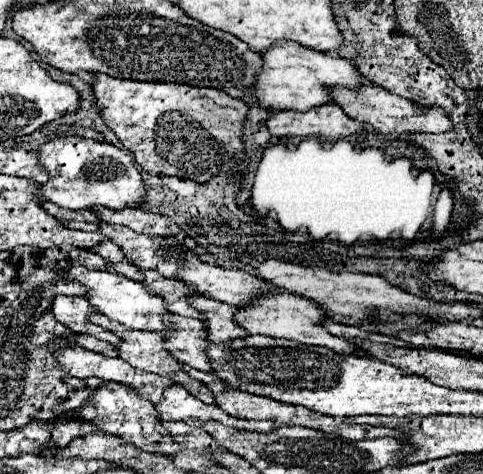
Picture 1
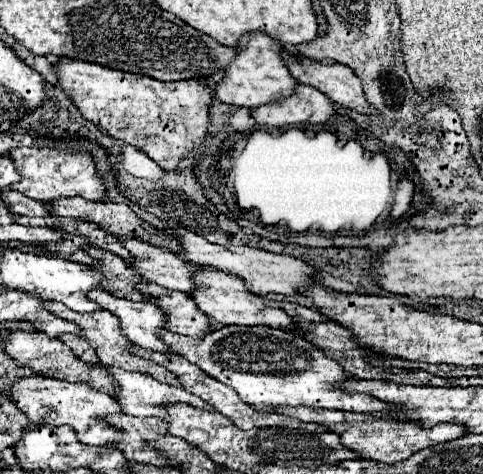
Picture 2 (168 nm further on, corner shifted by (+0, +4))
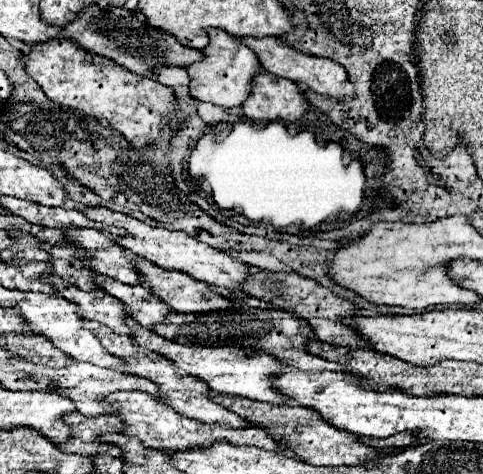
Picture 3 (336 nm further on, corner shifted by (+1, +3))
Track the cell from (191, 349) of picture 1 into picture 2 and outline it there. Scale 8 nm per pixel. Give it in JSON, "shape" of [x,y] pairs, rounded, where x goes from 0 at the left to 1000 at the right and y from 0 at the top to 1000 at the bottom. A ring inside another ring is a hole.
{"shape":[[[213,608],[188,612],[184,629],[193,629],[193,637],[201,637],[213,654],[242,667],[251,705],[259,705],[259,713],[267,713],[275,726],[284,726],[292,734],[325,738],[325,743],[350,738],[346,726],[321,705],[325,696],[333,696],[333,688],[342,679],[342,667],[333,662],[333,654],[321,641],[238,629],[234,620],[217,616]]]}

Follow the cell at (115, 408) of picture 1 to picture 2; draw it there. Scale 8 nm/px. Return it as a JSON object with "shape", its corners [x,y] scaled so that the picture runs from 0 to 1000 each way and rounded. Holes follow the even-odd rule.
{"shape":[[[68,793],[68,797],[52,797],[43,806],[31,806],[27,814],[19,814],[19,823],[10,831],[14,831],[14,840],[23,840],[31,848],[35,865],[43,865],[60,882],[60,890],[114,895],[114,899],[139,895],[143,903],[155,907],[164,932],[176,932],[184,941],[226,941],[238,928],[246,928],[255,916],[255,911],[230,903],[226,895],[217,895],[213,886],[201,886],[213,873],[251,869],[251,861],[226,831],[197,823],[184,810],[172,810],[172,806],[147,810],[135,802]]]}

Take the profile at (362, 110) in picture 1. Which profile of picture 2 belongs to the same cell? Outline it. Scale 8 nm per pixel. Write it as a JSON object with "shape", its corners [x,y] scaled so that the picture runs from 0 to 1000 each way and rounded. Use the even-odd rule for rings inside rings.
{"shape":[[[582,114],[594,131],[602,160],[623,173],[656,186],[681,211],[710,228],[739,232],[747,241],[781,241],[756,211],[752,186],[735,152],[714,135],[665,135],[660,127],[623,118],[623,114]]]}

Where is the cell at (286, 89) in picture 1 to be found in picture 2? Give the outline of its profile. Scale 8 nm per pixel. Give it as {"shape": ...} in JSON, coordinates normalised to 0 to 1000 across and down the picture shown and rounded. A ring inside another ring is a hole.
{"shape":[[[540,68],[503,72],[487,105],[491,105],[491,118],[462,148],[462,160],[449,173],[449,186],[441,190],[453,215],[478,219],[478,224],[524,228],[524,224],[540,224],[561,211],[582,211],[607,198],[607,181],[615,181],[615,169],[607,169],[607,160],[598,156],[598,143],[590,127],[582,122],[582,105],[590,101],[573,84]]]}

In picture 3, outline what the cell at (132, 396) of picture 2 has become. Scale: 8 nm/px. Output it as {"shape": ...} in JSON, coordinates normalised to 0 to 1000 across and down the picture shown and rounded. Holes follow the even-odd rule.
{"shape":[[[41,762],[41,766],[33,766],[33,778],[58,783],[58,791],[66,791],[66,800],[108,800],[108,808],[124,808],[124,833],[141,833],[157,850],[157,863],[174,876],[186,876],[186,880],[232,876],[240,867],[240,859],[236,859],[236,850],[219,850],[215,842],[240,825],[302,825],[311,833],[331,833],[331,821],[311,800],[294,800],[282,791],[261,791],[261,787],[244,787],[232,778],[199,774],[190,766],[153,766],[153,770],[133,774],[133,778],[108,778],[108,774],[66,770],[58,762]]]}

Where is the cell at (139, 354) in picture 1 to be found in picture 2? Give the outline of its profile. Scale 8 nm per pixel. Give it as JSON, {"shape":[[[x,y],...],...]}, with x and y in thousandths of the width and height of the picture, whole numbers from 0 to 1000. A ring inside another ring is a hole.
{"shape":[[[93,637],[93,654],[101,654],[106,662],[118,662],[118,671],[130,671],[130,675],[139,675],[139,679],[159,684],[159,688],[168,692],[168,705],[159,705],[159,709],[164,709],[164,713],[176,713],[176,717],[201,738],[201,751],[205,751],[205,759],[209,759],[217,772],[242,772],[242,776],[255,776],[255,781],[263,781],[263,785],[308,789],[308,793],[325,797],[329,806],[358,810],[358,814],[375,819],[371,802],[366,802],[350,781],[342,781],[337,772],[329,772],[329,768],[321,768],[321,764],[308,764],[308,759],[296,759],[296,755],[271,747],[267,734],[271,734],[275,726],[251,705],[246,688],[242,688],[242,671],[238,671],[234,662],[226,662],[226,658],[217,658],[217,654],[197,654],[197,658],[172,658],[172,662],[168,662],[168,658],[143,654],[143,650],[139,650],[135,641],[126,641],[126,637]]]}

